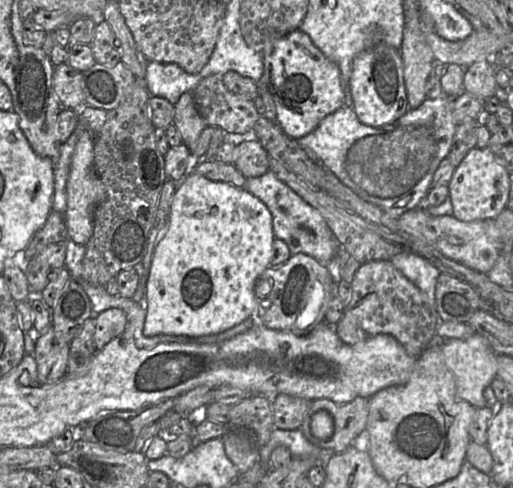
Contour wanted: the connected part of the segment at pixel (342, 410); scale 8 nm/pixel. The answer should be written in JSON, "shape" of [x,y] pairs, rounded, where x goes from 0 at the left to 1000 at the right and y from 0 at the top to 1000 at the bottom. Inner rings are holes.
{"shape":[[[696,814],[676,826],[616,818],[606,824],[585,879],[602,906],[634,926],[665,928],[692,908],[708,908],[717,846],[719,816]],[[626,838],[639,840],[651,857],[651,889],[639,902],[624,902],[606,885],[606,857]]]}

